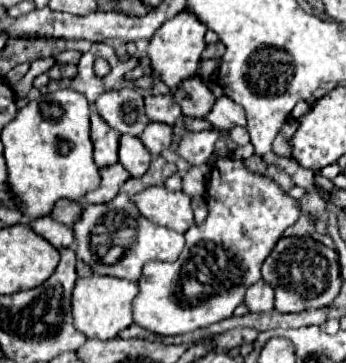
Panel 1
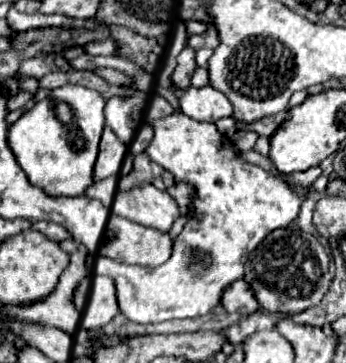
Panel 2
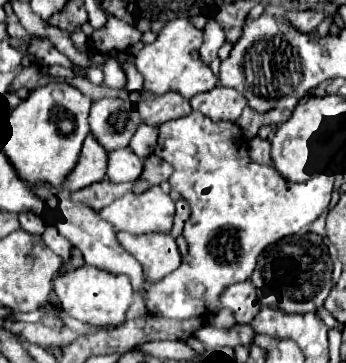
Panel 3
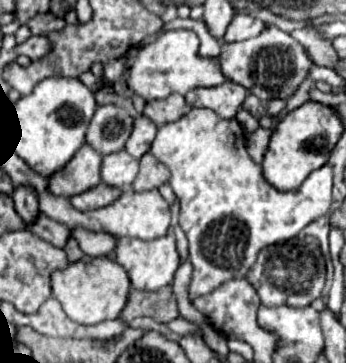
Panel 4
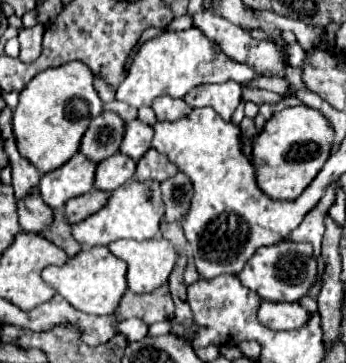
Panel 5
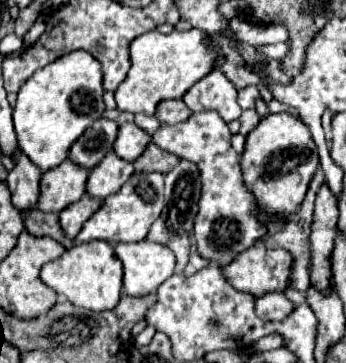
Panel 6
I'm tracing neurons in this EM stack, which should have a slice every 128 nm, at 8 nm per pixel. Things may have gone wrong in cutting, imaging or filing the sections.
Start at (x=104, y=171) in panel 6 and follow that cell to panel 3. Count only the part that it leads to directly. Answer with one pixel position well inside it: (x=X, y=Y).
(x=124, y=167)

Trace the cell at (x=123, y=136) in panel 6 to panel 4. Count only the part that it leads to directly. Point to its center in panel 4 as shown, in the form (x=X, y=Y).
(x=144, y=134)

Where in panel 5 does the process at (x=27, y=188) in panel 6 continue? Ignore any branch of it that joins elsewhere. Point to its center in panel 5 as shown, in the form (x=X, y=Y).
(x=34, y=216)

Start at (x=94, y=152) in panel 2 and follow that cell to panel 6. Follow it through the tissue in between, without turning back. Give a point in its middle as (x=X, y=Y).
(x=61, y=101)

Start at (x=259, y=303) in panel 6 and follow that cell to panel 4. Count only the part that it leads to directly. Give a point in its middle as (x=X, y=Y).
(x=301, y=338)

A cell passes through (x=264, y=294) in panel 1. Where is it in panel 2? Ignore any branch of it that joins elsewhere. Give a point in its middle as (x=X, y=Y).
(x=238, y=299)

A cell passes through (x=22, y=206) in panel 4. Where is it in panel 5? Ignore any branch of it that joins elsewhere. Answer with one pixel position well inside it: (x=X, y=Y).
(x=25, y=178)

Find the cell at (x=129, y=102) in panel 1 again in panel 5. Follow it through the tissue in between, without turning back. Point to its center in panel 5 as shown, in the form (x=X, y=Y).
(x=102, y=139)

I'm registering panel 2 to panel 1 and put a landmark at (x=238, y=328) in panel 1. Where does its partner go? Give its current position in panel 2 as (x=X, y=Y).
(x=224, y=325)

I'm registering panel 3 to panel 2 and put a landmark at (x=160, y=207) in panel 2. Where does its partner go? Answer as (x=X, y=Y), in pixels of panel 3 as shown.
(x=167, y=208)

